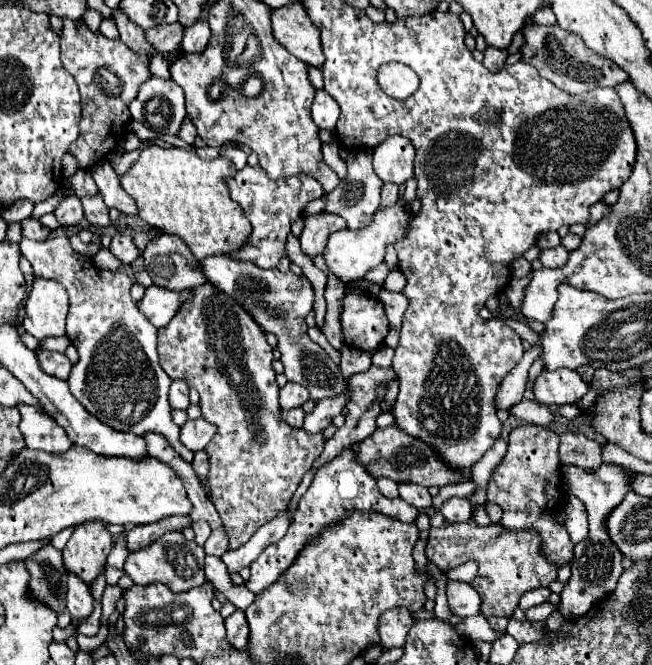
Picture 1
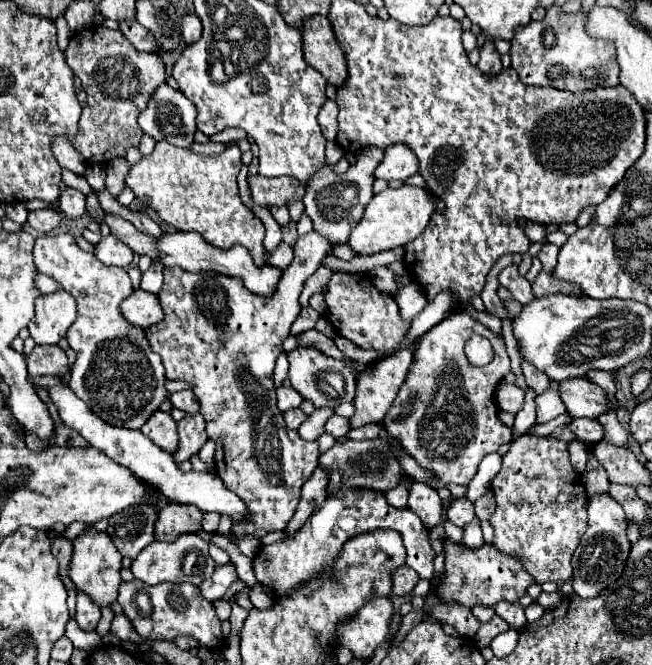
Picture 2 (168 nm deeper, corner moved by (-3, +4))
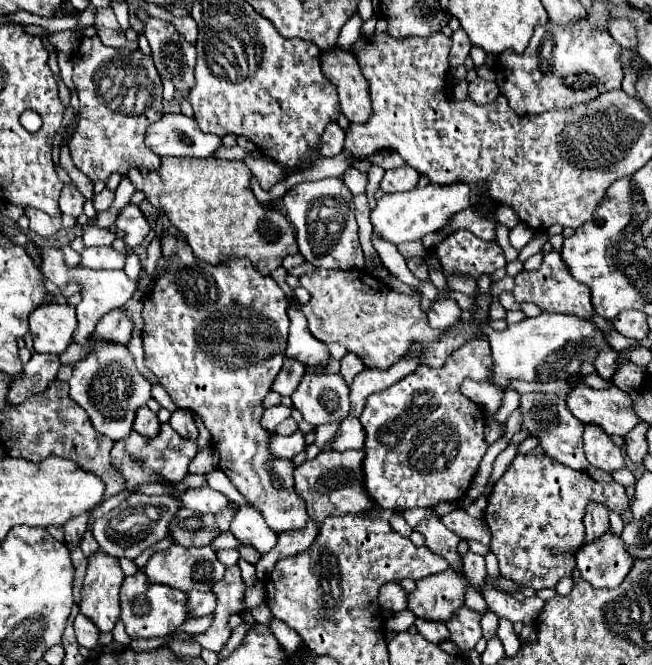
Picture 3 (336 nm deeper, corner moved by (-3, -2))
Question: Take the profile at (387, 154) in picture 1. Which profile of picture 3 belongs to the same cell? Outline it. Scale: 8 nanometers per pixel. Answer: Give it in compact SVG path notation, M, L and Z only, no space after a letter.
M403 166L403 168L395 168L395 170L387 170L379 188L385 192L385 194L391 194L391 192L407 192L411 188L417 186L417 180L419 180L419 172L413 170L411 166Z

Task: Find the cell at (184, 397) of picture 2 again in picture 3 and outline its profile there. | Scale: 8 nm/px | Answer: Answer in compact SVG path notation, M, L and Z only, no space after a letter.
M177 410L177 412L173 412L169 424L171 424L171 428L179 436L183 436L187 440L197 440L197 436L199 436L199 430L197 430L197 426L195 426L189 410Z

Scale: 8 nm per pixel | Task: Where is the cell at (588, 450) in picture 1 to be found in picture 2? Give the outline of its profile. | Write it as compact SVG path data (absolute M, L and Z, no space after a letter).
M585 442L585 448L587 448L587 456L589 456L589 462L587 462L587 470L583 474L583 484L587 488L587 496L593 496L593 494L601 494L601 492L609 492L609 480L607 480L607 474L603 470L603 466L597 462L595 454L593 454L593 446L589 442Z

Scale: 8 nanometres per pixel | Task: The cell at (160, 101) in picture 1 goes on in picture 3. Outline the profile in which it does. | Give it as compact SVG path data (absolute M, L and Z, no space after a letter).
M163 114L157 124L147 128L145 144L159 156L209 158L223 144L221 136L203 134L193 118L185 114Z

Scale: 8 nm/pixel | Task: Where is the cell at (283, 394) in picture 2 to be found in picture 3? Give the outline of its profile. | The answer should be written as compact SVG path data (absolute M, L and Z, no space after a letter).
M273 406L273 408L267 408L265 412L263 412L263 416L261 416L261 426L267 430L267 432L275 432L275 426L281 422L281 420L285 420L285 418L289 418L291 416L291 408L285 408L285 406Z

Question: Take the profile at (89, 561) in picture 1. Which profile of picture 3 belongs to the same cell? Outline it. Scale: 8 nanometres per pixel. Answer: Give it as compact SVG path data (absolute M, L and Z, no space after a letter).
M97 552L89 558L79 610L99 628L99 632L111 632L119 620L119 588L123 578L125 574L117 558L105 552Z

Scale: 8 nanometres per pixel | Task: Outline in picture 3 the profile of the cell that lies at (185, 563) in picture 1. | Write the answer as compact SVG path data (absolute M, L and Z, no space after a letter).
M173 544L171 548L167 548L163 552L155 552L149 558L149 562L145 564L143 572L155 584L165 584L165 586L177 588L181 592L189 592L189 590L209 592L223 578L225 566L217 560L217 556L211 550L211 546L205 546L205 548L193 548L193 546L191 548L185 548L181 544Z

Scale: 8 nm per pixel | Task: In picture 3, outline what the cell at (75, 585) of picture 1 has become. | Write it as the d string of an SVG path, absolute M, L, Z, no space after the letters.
M77 614L73 626L75 626L75 638L77 638L79 646L83 646L83 648L93 648L93 646L97 644L99 632L97 632L97 626L95 626L91 620L87 620L85 616Z

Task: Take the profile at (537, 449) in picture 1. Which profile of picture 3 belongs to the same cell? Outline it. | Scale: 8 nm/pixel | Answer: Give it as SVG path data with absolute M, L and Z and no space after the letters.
M545 454L515 456L513 464L493 486L485 510L485 522L491 528L491 550L499 560L501 576L533 590L555 588L561 578L571 576L575 568L573 550L585 538L583 518L589 502L623 514L631 500L615 480L609 484L595 482L587 472L565 468Z

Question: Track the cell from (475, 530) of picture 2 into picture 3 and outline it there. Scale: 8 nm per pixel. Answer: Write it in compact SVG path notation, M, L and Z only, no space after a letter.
M467 552L463 556L463 570L465 570L465 576L467 580L475 586L475 588L481 588L483 582L485 582L485 576L487 576L487 570L485 570L485 558L475 554L475 552Z

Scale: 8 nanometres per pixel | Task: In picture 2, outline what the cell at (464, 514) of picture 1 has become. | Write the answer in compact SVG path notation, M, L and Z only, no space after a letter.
M465 498L455 500L455 502L451 504L449 512L447 512L447 518L449 518L453 524L457 524L457 526L463 528L465 524L469 524L469 522L475 518L473 502L469 502L469 500L465 500Z

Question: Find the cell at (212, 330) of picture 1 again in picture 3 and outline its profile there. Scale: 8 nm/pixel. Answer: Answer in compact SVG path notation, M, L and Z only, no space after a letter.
M163 236L163 254L165 254L165 258L169 258L169 268L153 282L151 292L143 300L143 312L141 312L143 320L145 320L141 336L143 336L143 350L145 350L147 368L155 374L157 382L167 390L167 394L171 396L171 400L179 408L195 410L203 418L203 424L211 432L213 446L221 454L219 468L229 476L233 486L249 500L249 504L263 514L263 518L269 524L269 528L275 530L275 532L303 530L307 526L309 516L307 516L307 510L305 510L305 502L293 492L293 464L291 464L291 460L273 460L273 464L265 464L265 448L267 448L267 442L269 442L271 434L265 432L265 428L261 428L261 424L259 424L259 418L261 418L261 412L263 412L261 400L271 390L271 384L273 384L275 376L279 374L279 370L283 366L283 350L287 346L289 316L287 316L287 296L285 296L285 292L277 286L277 282L271 276L257 274L255 268L251 268L249 260L235 258L235 260L227 260L227 262L219 262L219 264L207 264L207 262L201 262L199 258L195 258L195 254L191 252L191 248L189 248L189 244L185 240L175 238L175 236Z

